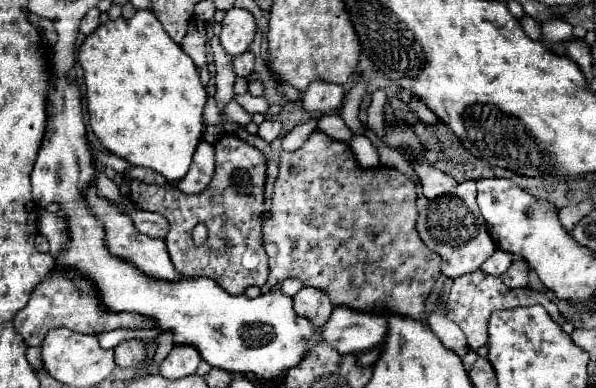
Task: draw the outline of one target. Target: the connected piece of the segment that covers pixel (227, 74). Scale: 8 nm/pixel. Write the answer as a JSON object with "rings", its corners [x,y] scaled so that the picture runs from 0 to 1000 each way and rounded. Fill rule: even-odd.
{"rings":[[[359,90],[352,101],[352,121],[356,121],[356,142],[359,142],[359,162],[362,162],[362,240],[361,255],[366,260],[366,276],[369,276],[369,291],[376,281],[376,271],[393,250],[389,240],[389,219],[393,219],[393,178],[386,168],[389,147],[376,137],[376,126],[369,126],[369,111],[366,111],[366,95]]]}

